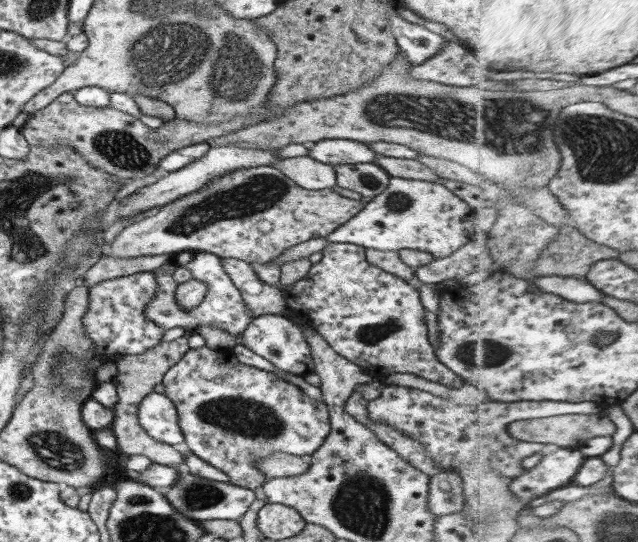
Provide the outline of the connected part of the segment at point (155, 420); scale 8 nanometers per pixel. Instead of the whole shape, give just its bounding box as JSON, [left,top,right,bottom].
[137,394,183,445]

